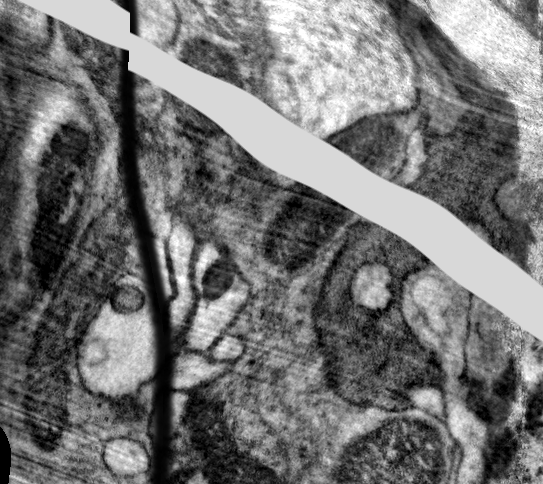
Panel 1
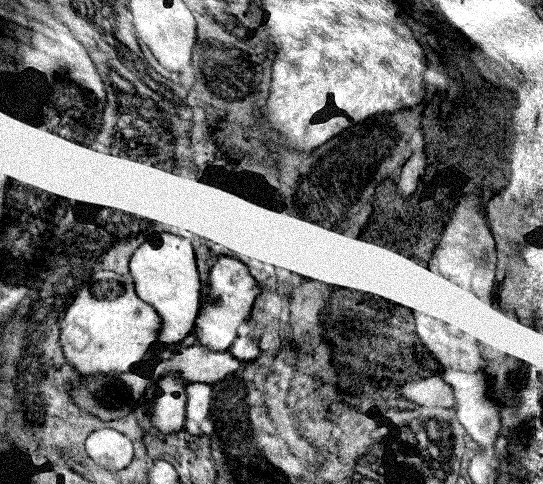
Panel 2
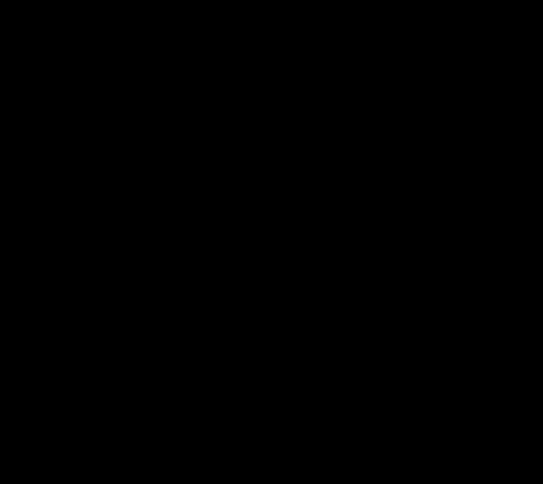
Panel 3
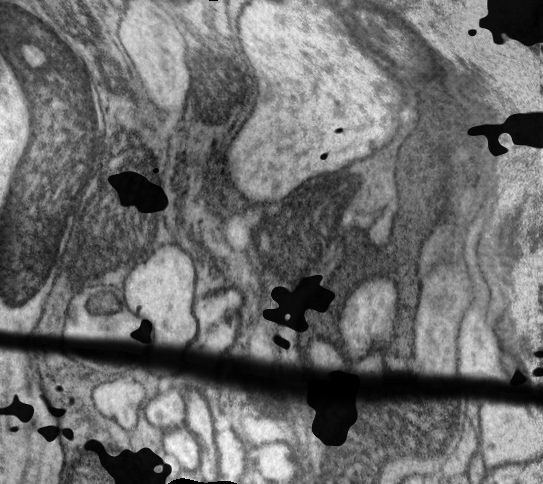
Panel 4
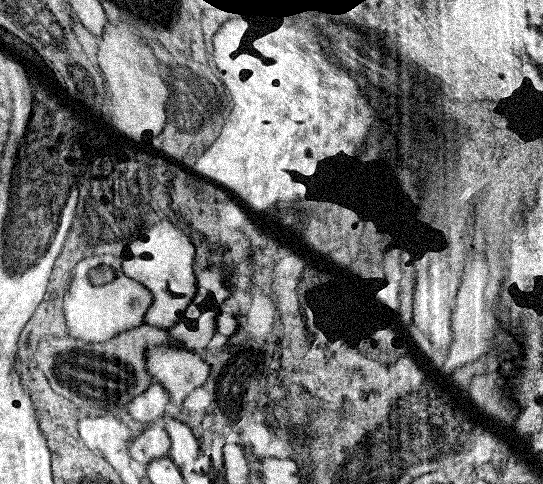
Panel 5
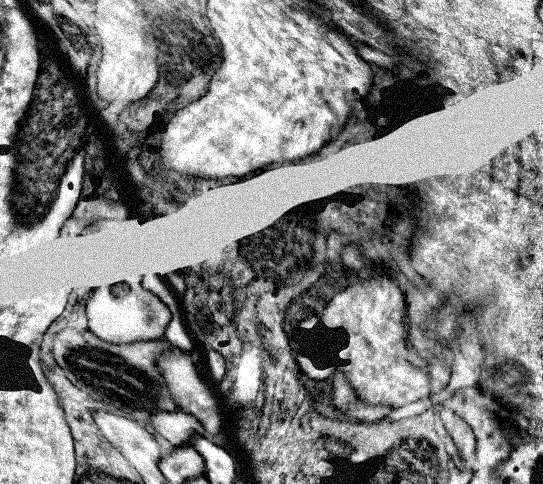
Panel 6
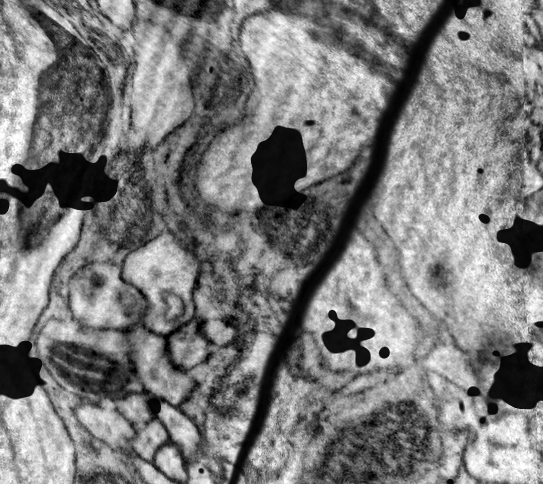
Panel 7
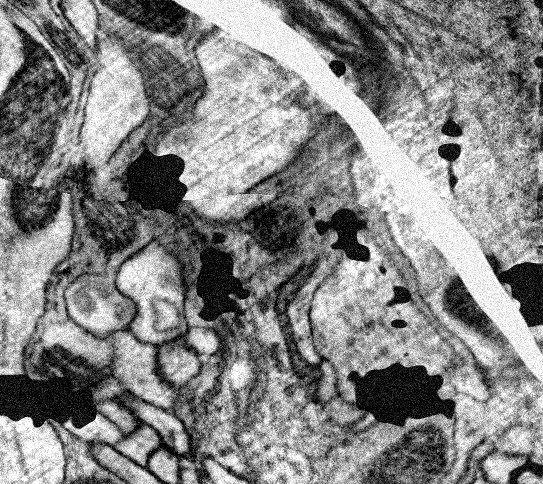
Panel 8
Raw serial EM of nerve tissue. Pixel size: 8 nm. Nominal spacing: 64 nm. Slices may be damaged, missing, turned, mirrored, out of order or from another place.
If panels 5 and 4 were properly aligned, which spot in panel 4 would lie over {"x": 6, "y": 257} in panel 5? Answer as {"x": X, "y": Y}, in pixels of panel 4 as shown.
{"x": 4, "y": 284}

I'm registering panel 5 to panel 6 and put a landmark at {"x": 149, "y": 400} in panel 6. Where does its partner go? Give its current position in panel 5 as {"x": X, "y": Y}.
{"x": 117, "y": 387}

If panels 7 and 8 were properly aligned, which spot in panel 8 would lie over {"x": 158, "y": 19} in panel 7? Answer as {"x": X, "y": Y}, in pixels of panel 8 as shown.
{"x": 120, "y": 25}

